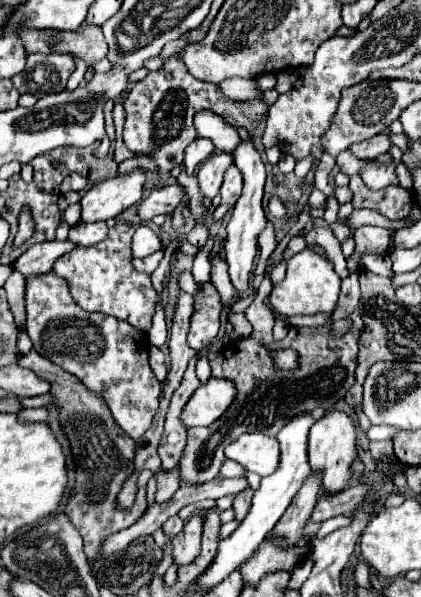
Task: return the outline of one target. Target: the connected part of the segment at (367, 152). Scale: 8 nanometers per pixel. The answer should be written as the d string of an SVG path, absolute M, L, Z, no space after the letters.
M381 133L377 137L371 137L369 141L361 141L357 145L351 145L349 149L359 157L359 159L373 159L381 153L385 153L391 147L391 141L387 139L387 133Z

